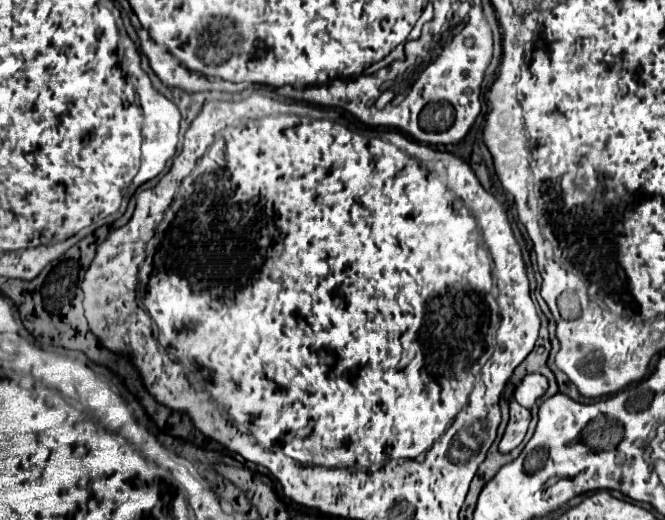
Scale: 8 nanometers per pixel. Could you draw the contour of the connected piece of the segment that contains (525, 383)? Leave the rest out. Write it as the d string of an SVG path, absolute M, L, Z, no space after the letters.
M526 374L518 384L514 398L520 406L532 408L532 404L546 392L546 388L548 388L548 380L542 374Z

